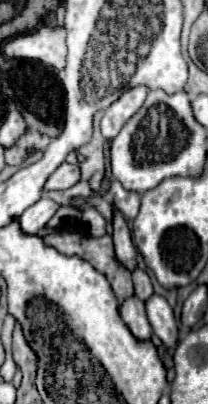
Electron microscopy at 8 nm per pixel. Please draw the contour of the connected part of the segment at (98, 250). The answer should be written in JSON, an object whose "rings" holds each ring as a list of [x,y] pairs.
{"rings":[[[58,228],[56,234],[44,238],[50,246],[58,248],[62,254],[80,256],[88,260],[98,272],[102,272],[108,278],[120,302],[134,294],[130,272],[116,260],[112,236],[106,234],[102,238],[92,238],[86,236],[86,232],[80,228]]]}

